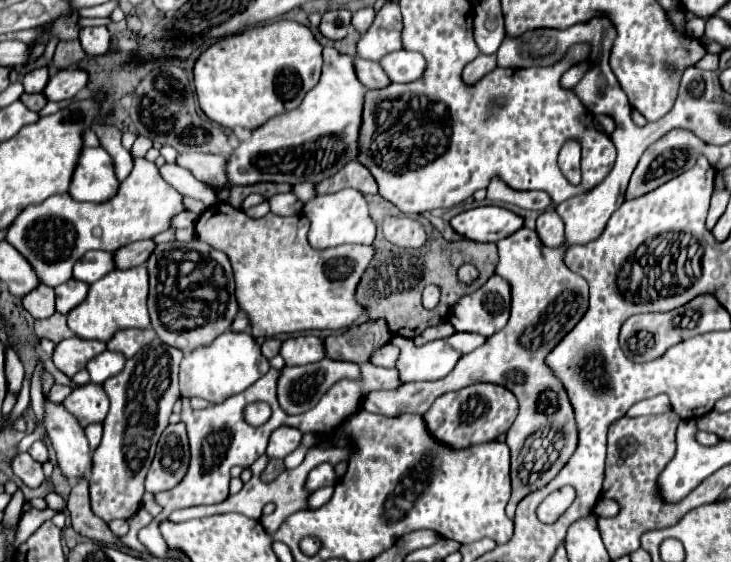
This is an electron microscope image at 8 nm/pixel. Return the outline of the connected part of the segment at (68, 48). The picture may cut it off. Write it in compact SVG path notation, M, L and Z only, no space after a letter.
M77 40L75 42L59 42L51 64L55 70L61 70L61 68L69 68L69 66L79 64L81 60L85 60L85 56L87 54L83 52L83 48Z

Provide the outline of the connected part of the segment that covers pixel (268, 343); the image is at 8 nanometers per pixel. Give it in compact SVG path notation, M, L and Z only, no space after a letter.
M267 338L263 344L261 344L261 352L267 356L267 358L273 358L279 354L279 348L281 348L281 340L277 338Z

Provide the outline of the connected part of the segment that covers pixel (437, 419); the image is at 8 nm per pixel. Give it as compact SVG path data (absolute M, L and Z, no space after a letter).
M471 384L457 392L447 392L439 396L423 418L437 440L453 448L467 448L489 440L497 440L499 434L511 428L515 416L517 400L507 388L501 388L497 384Z

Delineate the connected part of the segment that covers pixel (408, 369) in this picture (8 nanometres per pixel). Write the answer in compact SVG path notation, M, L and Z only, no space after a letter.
M455 332L449 338L427 342L421 348L417 348L413 344L413 340L409 340L409 338L397 338L397 342L399 342L399 346L403 346L401 348L401 356L397 360L397 370L399 370L403 382L413 382L413 380L439 380L439 378L447 376L455 368L459 358L465 356L467 352L473 352L477 346L481 346L485 342L485 338L481 334Z

